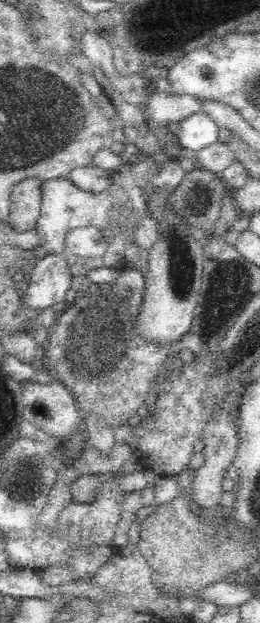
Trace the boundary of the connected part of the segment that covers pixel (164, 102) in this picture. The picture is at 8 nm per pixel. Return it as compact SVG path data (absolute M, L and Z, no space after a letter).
M152 89L146 102L147 118L175 127L186 117L200 112L202 107L202 101L192 95L178 95L174 92L159 92Z

